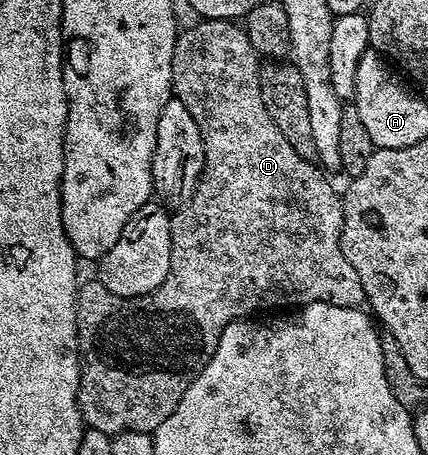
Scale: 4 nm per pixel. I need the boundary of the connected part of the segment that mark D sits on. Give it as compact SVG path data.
M200 19L192 28L187 28L178 33L175 38L175 49L173 50L173 70L171 71L171 87L173 89L174 99L185 102L185 110L189 110L189 114L193 114L193 118L197 122L197 126L201 130L201 138L203 139L203 172L199 175L199 184L195 187L193 198L188 204L182 205L172 215L171 218L171 261L169 262L169 274L165 274L165 282L157 290L153 290L144 296L118 296L109 290L105 290L105 286L98 282L80 283L79 295L75 297L75 317L77 318L77 334L79 335L79 355L82 360L82 367L79 370L79 413L83 416L84 425L93 430L101 430L107 436L114 438L118 432L146 432L154 433L157 426L161 426L161 422L165 422L165 418L169 418L169 414L173 414L173 410L177 406L177 402L181 402L181 398L185 394L185 390L189 390L189 386L193 382L193 378L197 378L197 374L201 374L201 370L205 370L207 363L213 358L213 350L217 350L217 342L221 338L221 334L225 330L225 326L229 326L229 322L240 318L247 318L252 315L254 308L287 308L286 310L294 309L296 306L305 304L332 304L333 306L345 306L346 308L359 308L364 303L365 297L363 287L361 286L361 278L357 278L357 270L353 270L353 266L349 266L349 258L345 258L345 254L341 250L341 234L343 233L343 201L340 193L335 193L335 188L326 180L324 169L316 166L312 161L301 158L301 154L297 154L297 150L293 150L293 146L289 146L289 138L285 138L285 134L281 134L281 130L277 130L273 118L269 118L269 110L265 110L265 102L261 102L261 90L259 89L259 69L261 67L260 57L255 51L255 47L249 42L246 31L238 23L229 20L204 20Z

